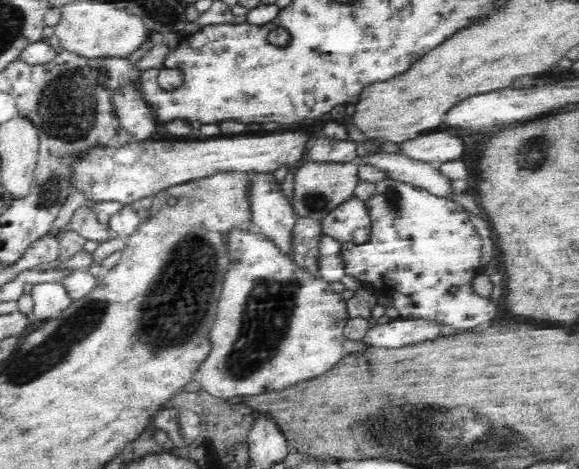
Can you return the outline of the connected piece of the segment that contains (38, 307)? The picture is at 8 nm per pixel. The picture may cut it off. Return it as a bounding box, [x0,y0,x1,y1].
[30,280,72,321]

